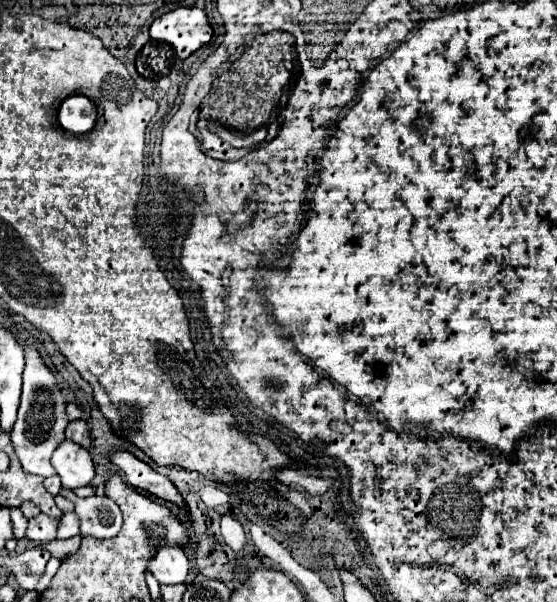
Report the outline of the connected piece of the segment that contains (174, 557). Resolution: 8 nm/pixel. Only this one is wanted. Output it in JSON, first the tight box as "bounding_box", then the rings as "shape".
{"bounding_box":[148,546,188,584],"shape":[[[160,546],[152,556],[148,570],[160,584],[178,584],[186,580],[188,558],[182,552],[182,548]]]}

